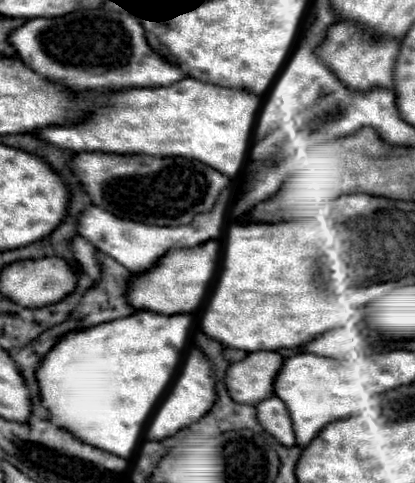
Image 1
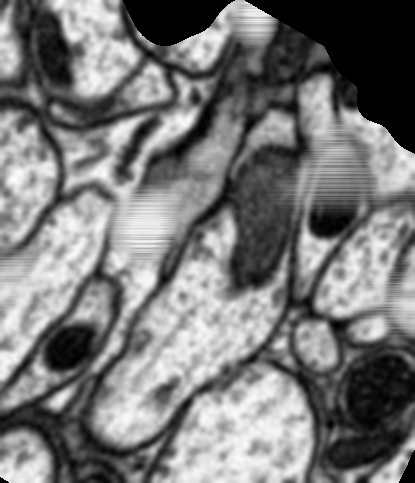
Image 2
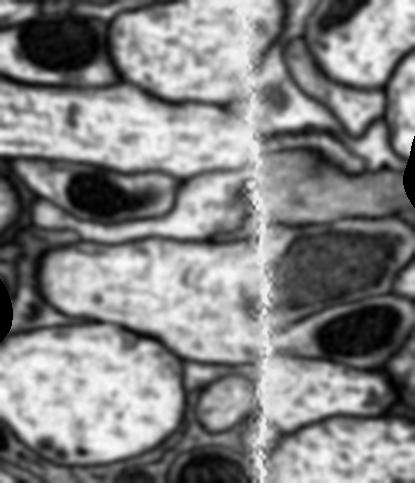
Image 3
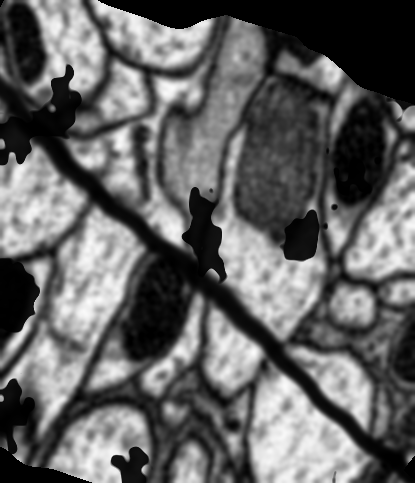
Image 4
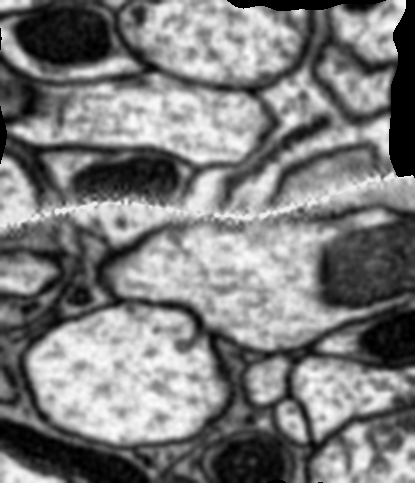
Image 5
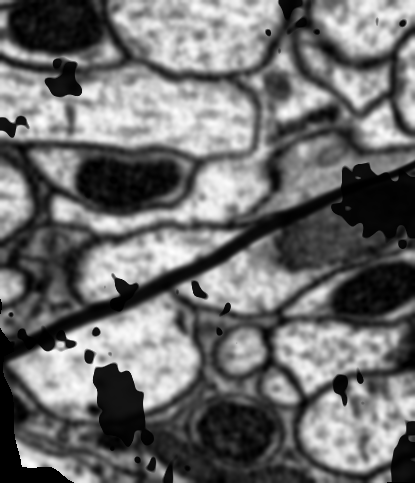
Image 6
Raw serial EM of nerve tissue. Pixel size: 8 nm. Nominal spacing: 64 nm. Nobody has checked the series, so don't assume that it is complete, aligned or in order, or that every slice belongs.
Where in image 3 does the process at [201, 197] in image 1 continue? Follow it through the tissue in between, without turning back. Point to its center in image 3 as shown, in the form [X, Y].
[94, 194]

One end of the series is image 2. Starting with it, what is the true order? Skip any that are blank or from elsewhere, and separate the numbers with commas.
2, 3, 6, 4, 5, 1

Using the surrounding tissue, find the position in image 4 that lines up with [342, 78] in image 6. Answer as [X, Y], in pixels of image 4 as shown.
[118, 114]

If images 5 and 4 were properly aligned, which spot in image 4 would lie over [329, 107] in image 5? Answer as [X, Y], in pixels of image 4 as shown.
[122, 119]

